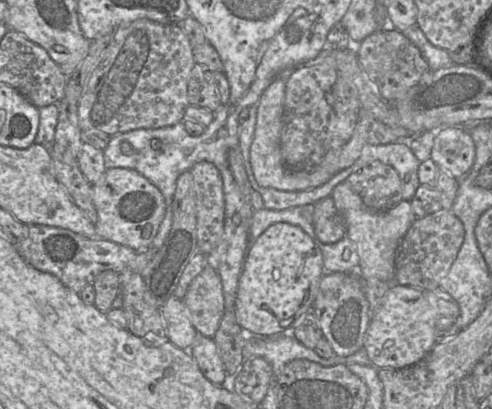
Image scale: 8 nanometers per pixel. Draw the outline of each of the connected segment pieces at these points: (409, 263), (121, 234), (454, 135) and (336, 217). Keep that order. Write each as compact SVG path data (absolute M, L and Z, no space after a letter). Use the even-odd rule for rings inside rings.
M441 209L416 219L399 243L395 258L394 282L421 290L433 290L448 274L465 238L461 220L450 210Z
M106 169L93 184L93 203L97 211L96 235L133 250L152 247L152 241L165 214L164 197L147 178L133 169Z
M450 126L435 132L430 158L453 177L460 178L471 169L475 154L473 138L465 127Z
M331 196L314 204L313 227L316 238L326 244L335 243L346 236L346 225Z

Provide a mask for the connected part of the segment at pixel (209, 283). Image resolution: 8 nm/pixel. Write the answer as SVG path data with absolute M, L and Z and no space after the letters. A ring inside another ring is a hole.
M209 265L188 286L183 303L198 334L213 338L224 314L221 278Z

